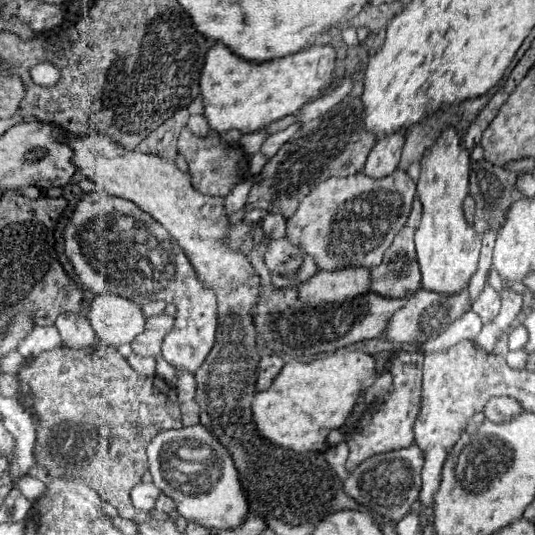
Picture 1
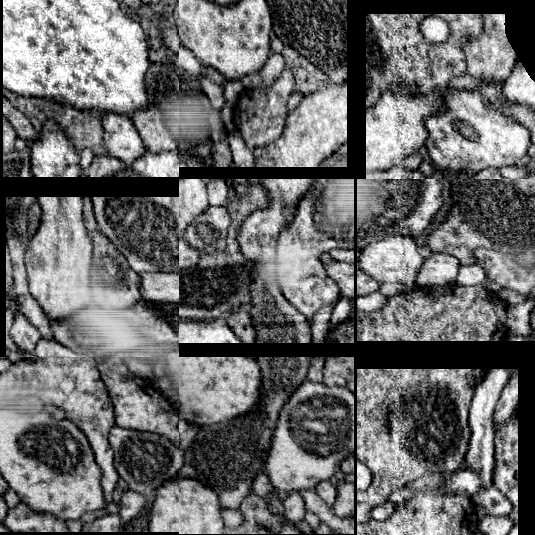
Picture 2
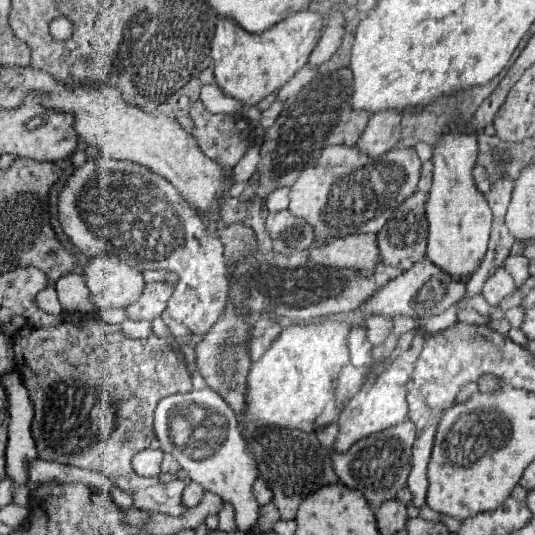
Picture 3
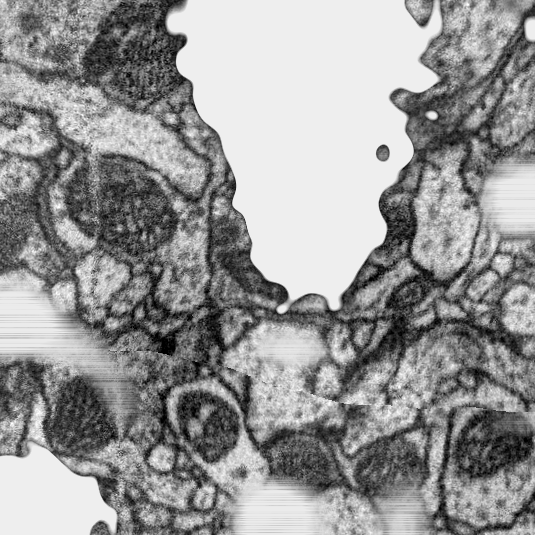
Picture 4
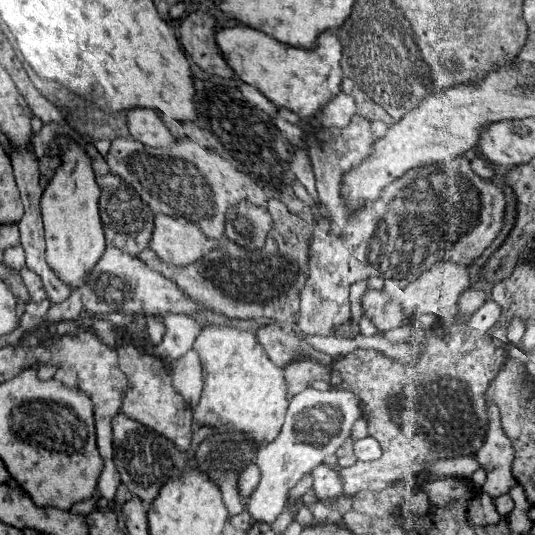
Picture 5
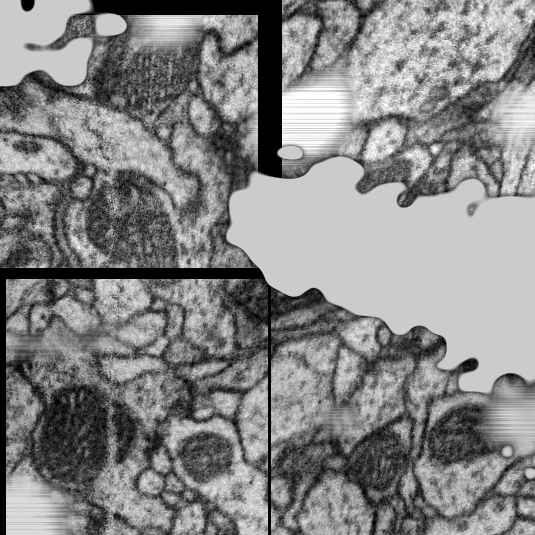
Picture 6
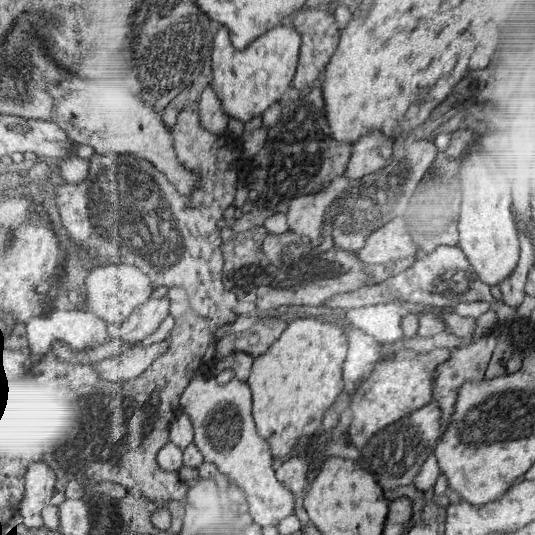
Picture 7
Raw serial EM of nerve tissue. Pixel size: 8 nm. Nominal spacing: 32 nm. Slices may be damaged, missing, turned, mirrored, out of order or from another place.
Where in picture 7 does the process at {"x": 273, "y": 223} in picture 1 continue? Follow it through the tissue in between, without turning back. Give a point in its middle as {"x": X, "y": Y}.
{"x": 277, "y": 223}

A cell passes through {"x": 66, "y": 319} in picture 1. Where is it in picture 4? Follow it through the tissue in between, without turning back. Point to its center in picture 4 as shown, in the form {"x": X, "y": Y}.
{"x": 63, "y": 293}

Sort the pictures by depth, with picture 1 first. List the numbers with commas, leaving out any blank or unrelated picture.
1, 2, 3, 4, 5, 6, 7

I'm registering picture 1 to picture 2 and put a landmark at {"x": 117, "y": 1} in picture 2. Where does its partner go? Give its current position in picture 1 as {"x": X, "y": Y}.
{"x": 386, "y": 30}

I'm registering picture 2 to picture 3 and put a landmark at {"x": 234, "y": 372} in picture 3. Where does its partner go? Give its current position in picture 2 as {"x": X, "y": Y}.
{"x": 277, "y": 369}

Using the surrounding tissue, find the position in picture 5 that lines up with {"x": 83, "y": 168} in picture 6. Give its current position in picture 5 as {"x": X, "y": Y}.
{"x": 477, "y": 153}

